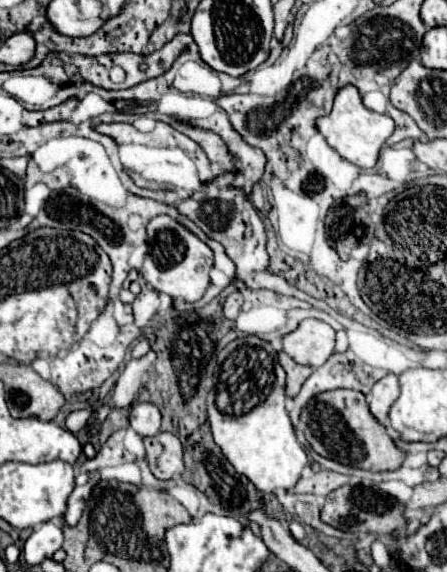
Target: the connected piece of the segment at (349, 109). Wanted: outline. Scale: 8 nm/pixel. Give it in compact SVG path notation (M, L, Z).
M345 86L337 92L331 114L317 120L317 128L327 138L327 144L339 152L341 158L345 158L347 162L351 162L359 168L373 168L377 164L379 150L381 150L383 142L393 134L395 124L389 116L367 110L361 102L357 88Z

